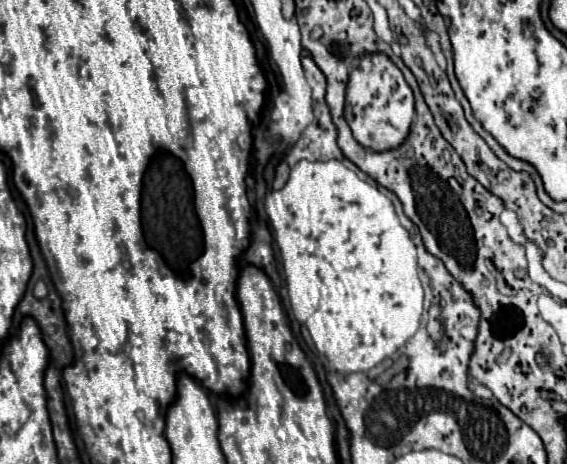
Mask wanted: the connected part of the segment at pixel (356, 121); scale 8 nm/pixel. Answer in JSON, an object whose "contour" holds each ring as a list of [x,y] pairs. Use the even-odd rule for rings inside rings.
{"contour":[[[384,53],[364,55],[358,67],[352,69],[346,89],[344,119],[350,125],[354,139],[378,153],[400,147],[404,137],[408,137],[414,119],[414,95],[404,81],[402,71]]]}

